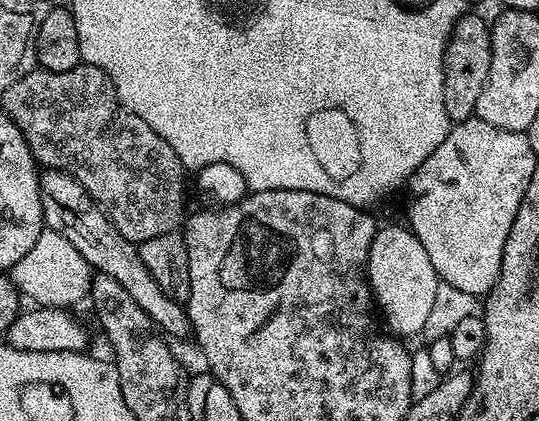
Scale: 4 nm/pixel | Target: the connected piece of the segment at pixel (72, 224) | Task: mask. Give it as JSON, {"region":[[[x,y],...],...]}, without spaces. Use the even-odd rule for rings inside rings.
{"region":[[[45,170],[40,175],[41,179],[41,203],[43,204],[43,216],[45,217],[45,226],[50,230],[59,232],[70,242],[83,256],[83,260],[97,274],[106,274],[111,276],[111,280],[119,280],[123,288],[147,312],[147,316],[152,320],[154,327],[159,328],[162,322],[165,324],[161,327],[166,335],[173,330],[184,330],[187,335],[190,333],[188,314],[181,318],[187,312],[182,303],[171,300],[155,284],[155,276],[147,272],[147,264],[139,256],[137,246],[127,241],[124,236],[111,224],[111,220],[100,206],[94,202],[93,197],[79,184],[71,175],[65,174],[61,170]]]}

